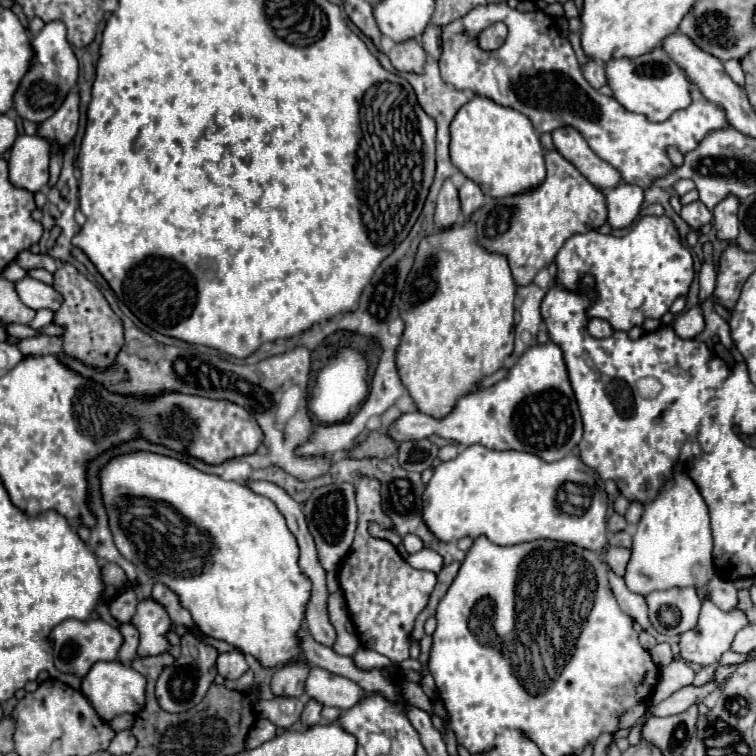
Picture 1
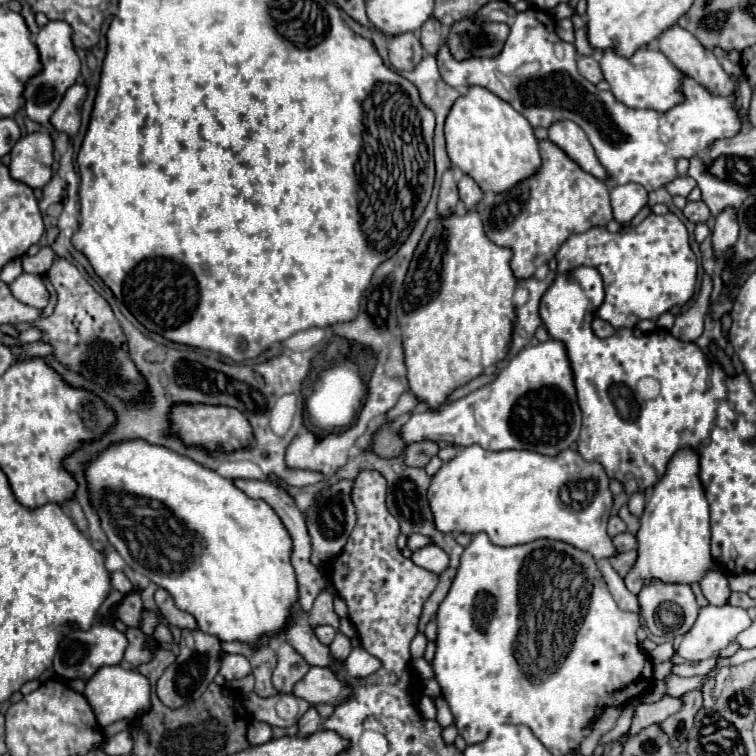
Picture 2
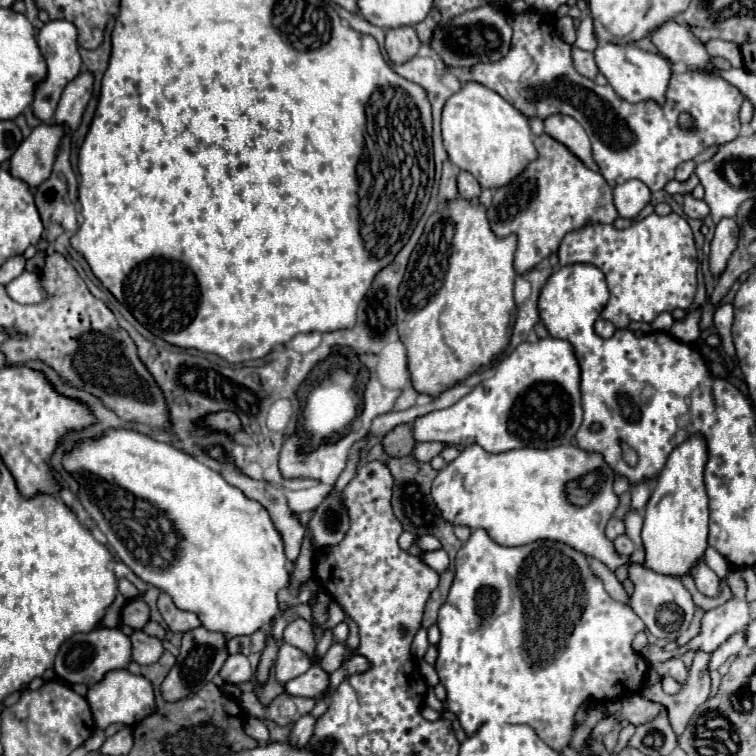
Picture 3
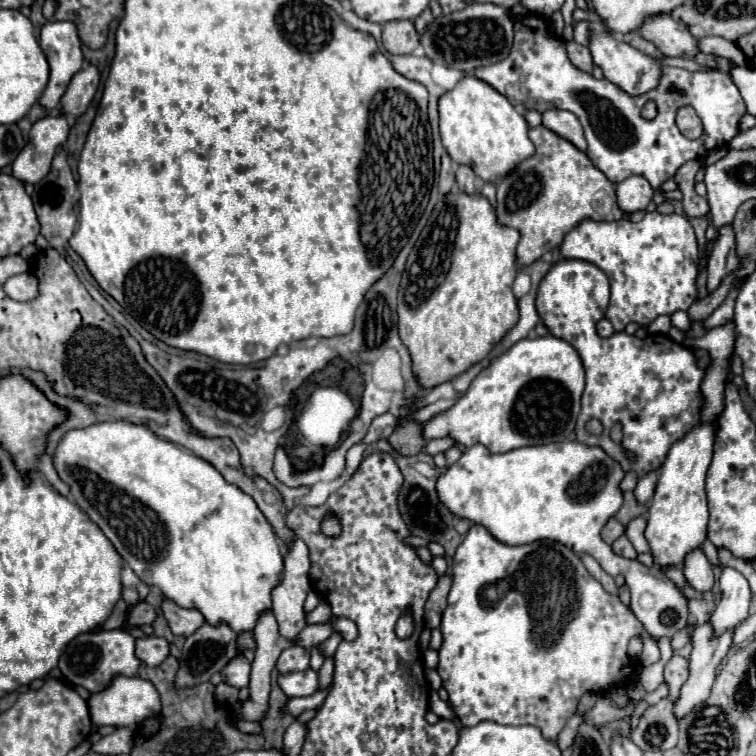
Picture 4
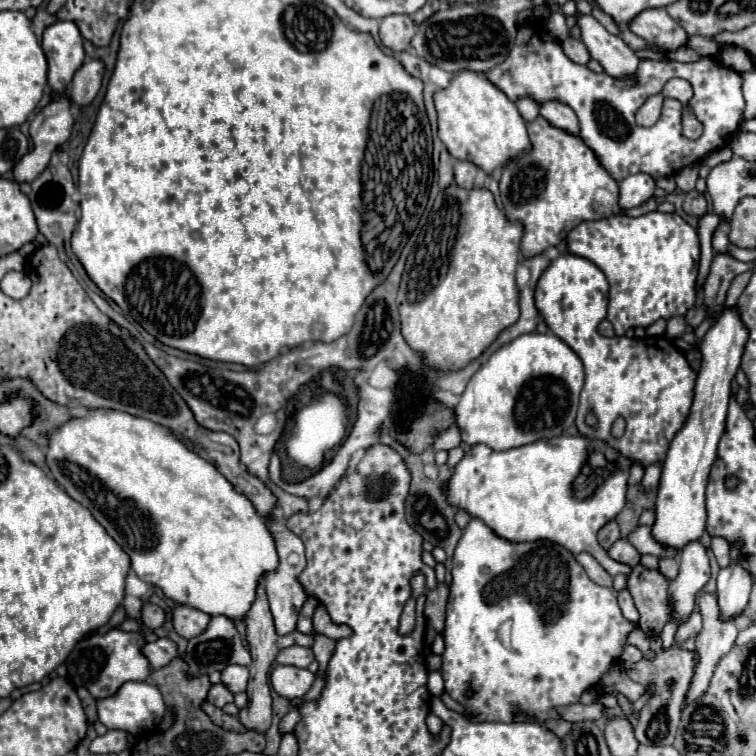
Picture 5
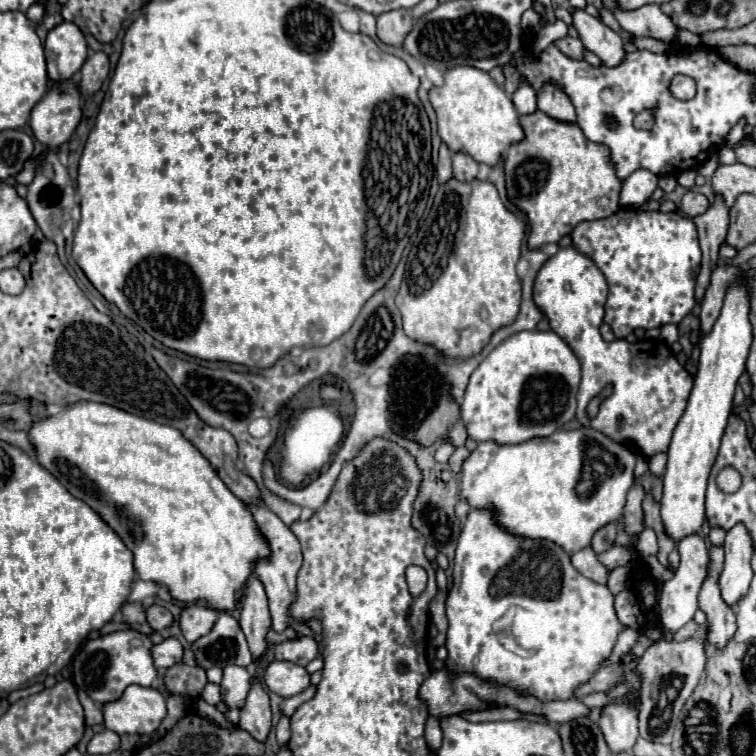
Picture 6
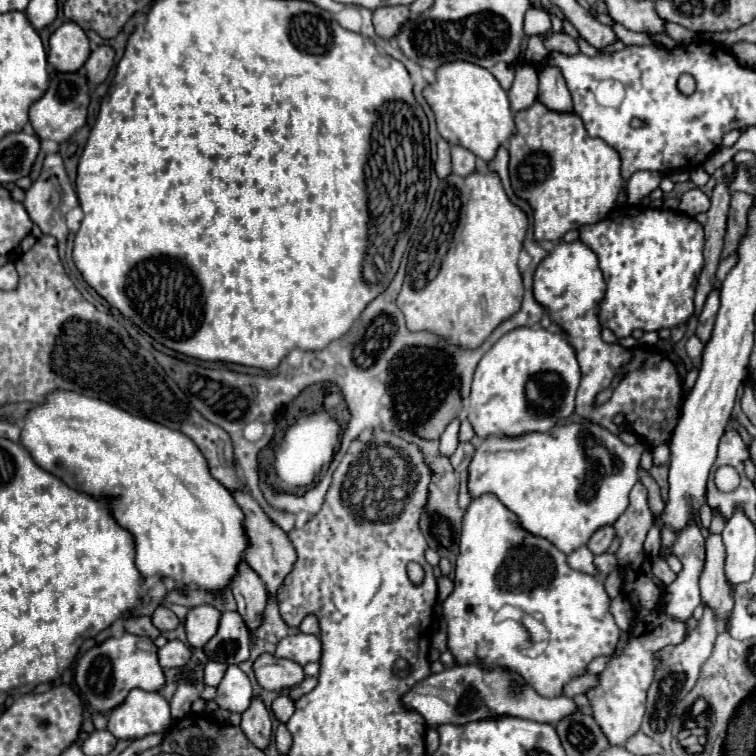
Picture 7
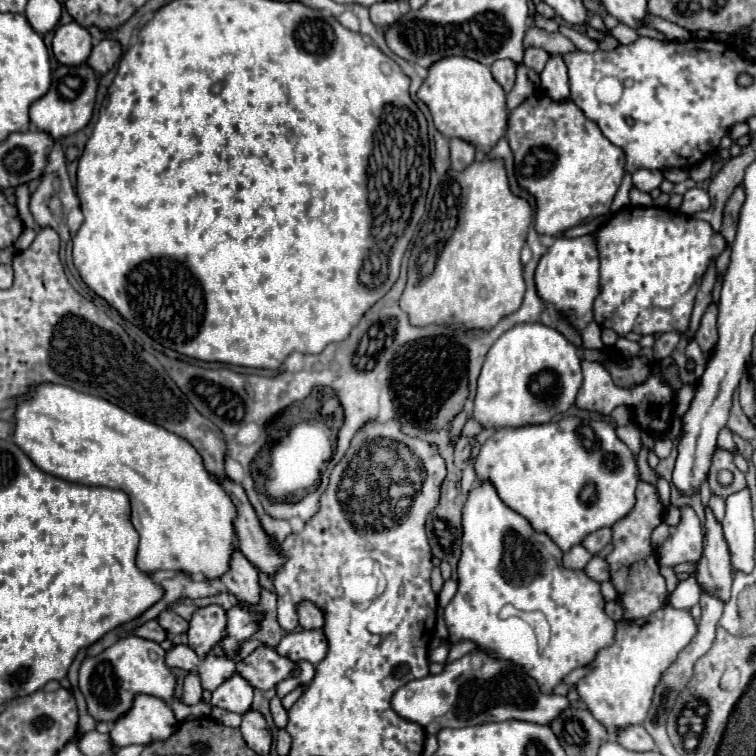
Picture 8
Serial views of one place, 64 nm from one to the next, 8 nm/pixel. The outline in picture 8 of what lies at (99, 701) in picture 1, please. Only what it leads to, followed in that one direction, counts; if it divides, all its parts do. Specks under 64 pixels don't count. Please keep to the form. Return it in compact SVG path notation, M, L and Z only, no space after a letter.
M136 694L132 708L120 716L110 730L114 746L150 744L166 740L178 726L178 720L168 704L156 696Z

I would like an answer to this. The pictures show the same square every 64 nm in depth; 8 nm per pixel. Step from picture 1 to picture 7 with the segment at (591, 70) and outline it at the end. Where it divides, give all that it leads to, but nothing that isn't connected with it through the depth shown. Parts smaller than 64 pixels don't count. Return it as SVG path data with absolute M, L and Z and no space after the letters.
M564 32L562 34L552 34L550 38L546 38L546 48L562 52L562 54L578 54L580 52L578 42Z

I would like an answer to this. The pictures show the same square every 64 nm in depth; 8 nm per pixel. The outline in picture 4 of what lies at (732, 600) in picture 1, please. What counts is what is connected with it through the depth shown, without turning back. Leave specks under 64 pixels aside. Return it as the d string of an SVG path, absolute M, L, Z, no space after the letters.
M694 550L686 556L684 566L682 566L688 582L698 590L698 592L710 592L714 586L714 570L710 562L706 560L702 550Z

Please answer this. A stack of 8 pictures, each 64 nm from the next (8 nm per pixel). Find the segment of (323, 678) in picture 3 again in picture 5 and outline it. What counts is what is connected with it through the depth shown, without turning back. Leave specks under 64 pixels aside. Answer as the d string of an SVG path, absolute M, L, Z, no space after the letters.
M276 666L270 674L270 684L280 696L294 700L294 698L302 698L310 690L310 686L314 684L314 678L316 676L310 670Z

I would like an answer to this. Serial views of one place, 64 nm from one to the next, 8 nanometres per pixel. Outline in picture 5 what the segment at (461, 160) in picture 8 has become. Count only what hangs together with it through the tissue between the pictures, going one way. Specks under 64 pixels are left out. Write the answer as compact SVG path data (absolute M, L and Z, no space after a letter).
M456 162L454 164L454 180L460 188L470 190L474 186L476 172L478 172L478 168L472 162Z

